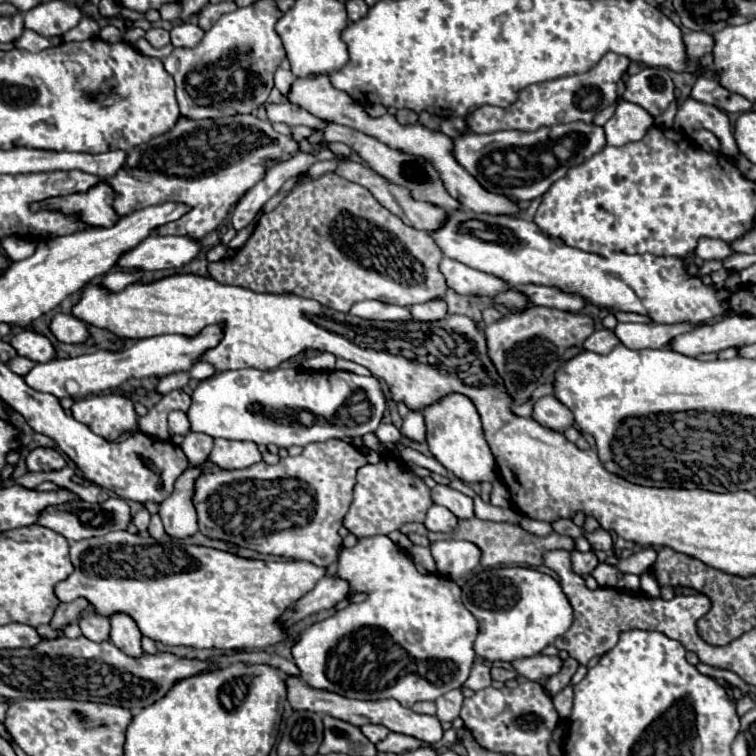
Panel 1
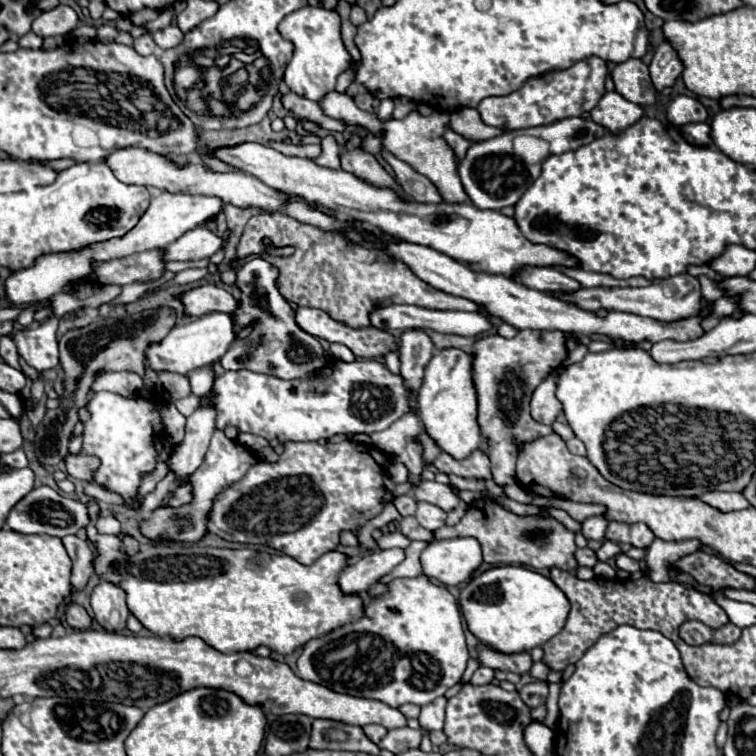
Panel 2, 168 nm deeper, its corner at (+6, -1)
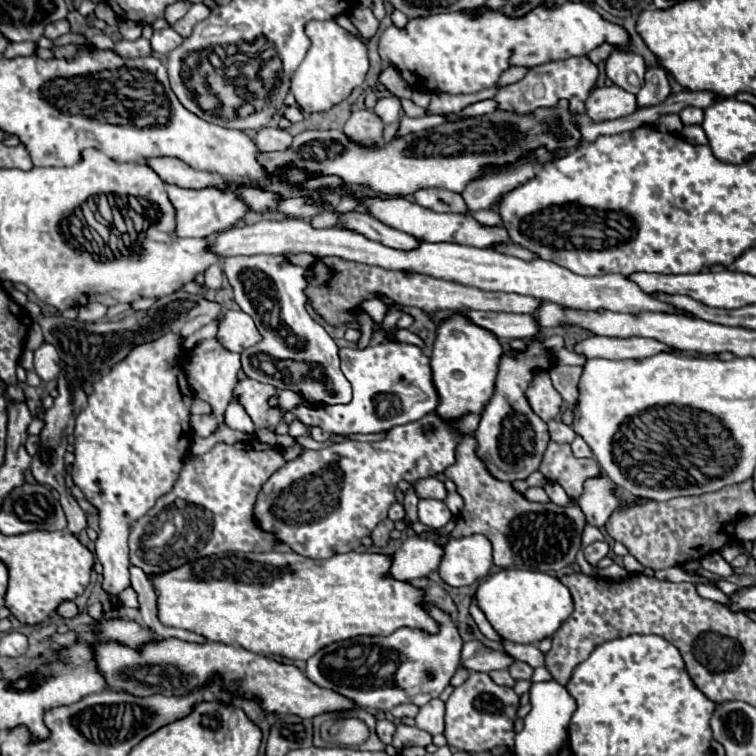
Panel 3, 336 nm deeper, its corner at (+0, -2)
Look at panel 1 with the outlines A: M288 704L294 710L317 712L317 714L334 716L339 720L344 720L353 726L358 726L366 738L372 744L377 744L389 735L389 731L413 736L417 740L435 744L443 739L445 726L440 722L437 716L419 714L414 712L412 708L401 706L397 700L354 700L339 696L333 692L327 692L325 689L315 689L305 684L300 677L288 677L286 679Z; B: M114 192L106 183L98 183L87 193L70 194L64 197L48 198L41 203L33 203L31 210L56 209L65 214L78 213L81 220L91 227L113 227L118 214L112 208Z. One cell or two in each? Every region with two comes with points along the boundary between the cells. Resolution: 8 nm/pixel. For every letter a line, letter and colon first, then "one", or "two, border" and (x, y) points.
A: two, border (360, 727), (367, 722), (380, 723), (390, 730)
B: one

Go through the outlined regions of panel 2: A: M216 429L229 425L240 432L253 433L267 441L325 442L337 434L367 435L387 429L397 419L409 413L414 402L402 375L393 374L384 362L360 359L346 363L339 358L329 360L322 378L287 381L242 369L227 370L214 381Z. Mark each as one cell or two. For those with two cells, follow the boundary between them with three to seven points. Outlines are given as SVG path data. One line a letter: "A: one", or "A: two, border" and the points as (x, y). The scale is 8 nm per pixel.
A: one

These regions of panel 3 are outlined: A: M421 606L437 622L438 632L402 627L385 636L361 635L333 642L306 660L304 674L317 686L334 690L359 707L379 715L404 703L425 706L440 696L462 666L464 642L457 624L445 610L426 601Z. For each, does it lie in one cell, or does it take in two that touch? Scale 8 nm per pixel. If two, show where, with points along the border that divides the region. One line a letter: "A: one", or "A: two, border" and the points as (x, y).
A: one

